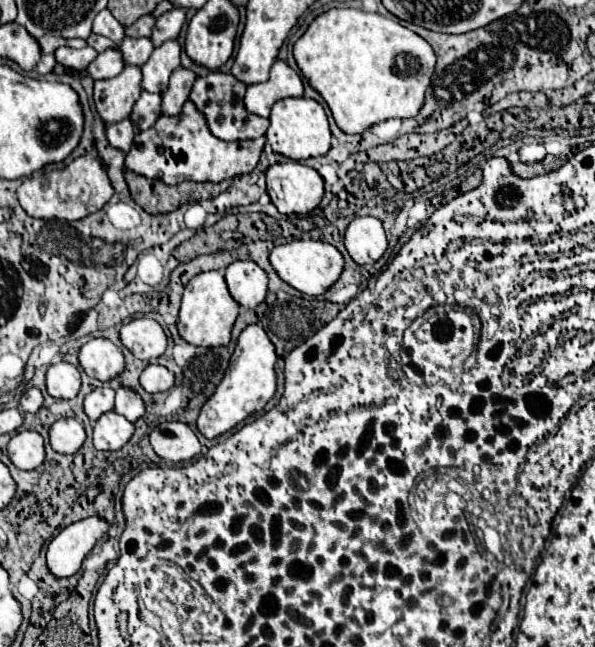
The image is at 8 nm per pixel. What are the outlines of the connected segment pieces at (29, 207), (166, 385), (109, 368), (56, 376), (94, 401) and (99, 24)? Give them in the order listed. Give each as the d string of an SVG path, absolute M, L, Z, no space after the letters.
M83 155L71 161L63 169L51 169L27 177L17 189L21 207L37 219L65 219L79 221L99 211L111 197L115 189L107 177L107 165L99 155Z
M149 363L139 377L139 383L147 393L167 391L167 389L171 389L173 381L175 381L173 373L169 373L163 365L157 365L157 363Z
M105 337L91 339L83 345L79 351L79 363L89 377L95 377L99 381L109 381L117 377L125 367L121 349Z
M55 363L47 369L47 391L55 399L73 399L79 393L81 379L77 367L69 363Z
M107 385L105 387L95 387L85 397L85 403L83 403L85 415L91 421L97 421L103 413L107 413L107 411L113 409L113 397L115 397L115 391L111 387L107 387Z
M103 9L103 11L97 13L97 17L95 17L95 21L93 21L93 33L111 39L111 41L117 43L117 45L119 45L119 43L123 41L123 37L125 37L123 25L111 15L109 9Z

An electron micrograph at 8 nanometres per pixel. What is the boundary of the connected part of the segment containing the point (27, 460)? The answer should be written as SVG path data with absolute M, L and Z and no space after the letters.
M21 431L15 433L7 445L9 459L19 467L19 469L35 469L43 463L45 459L45 449L43 449L43 437L37 431Z

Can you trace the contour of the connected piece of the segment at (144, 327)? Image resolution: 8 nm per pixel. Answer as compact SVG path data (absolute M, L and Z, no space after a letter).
M141 317L121 327L121 343L143 361L157 359L167 349L167 337L155 319Z

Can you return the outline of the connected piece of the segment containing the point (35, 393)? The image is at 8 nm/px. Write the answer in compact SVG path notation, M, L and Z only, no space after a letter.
M31 387L29 391L25 391L23 397L19 399L21 411L29 411L29 413L37 413L41 403L43 403L43 395L41 395L41 391L37 387Z

